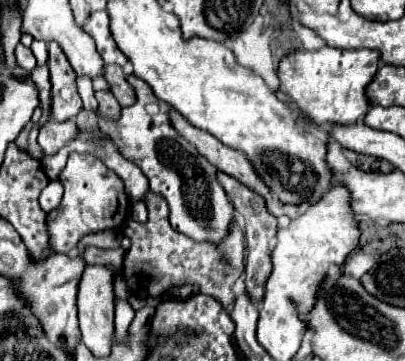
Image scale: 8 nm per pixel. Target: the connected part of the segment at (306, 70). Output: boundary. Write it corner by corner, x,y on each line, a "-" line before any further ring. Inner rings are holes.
295,50
279,62
279,90
287,96
289,104
305,112
315,124
355,124
367,114
369,102
365,88
379,70
379,52
375,50

